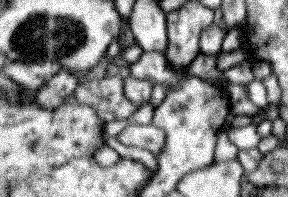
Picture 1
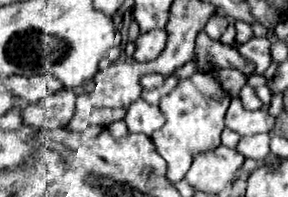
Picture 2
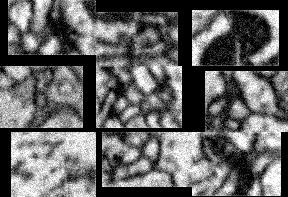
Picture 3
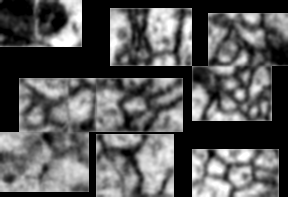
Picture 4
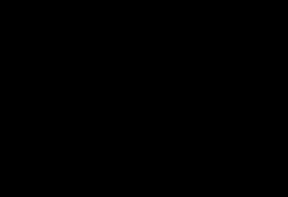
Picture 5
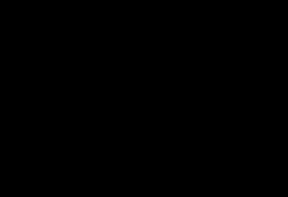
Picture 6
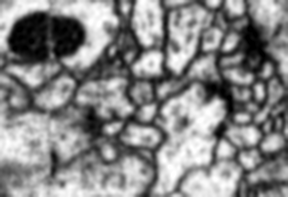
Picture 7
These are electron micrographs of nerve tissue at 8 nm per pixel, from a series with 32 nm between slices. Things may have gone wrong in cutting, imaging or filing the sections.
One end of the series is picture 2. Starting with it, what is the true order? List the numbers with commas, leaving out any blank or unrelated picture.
2, 4, 7, 1, 3

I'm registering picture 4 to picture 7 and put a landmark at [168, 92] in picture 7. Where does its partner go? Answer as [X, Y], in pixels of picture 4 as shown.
[158, 104]

